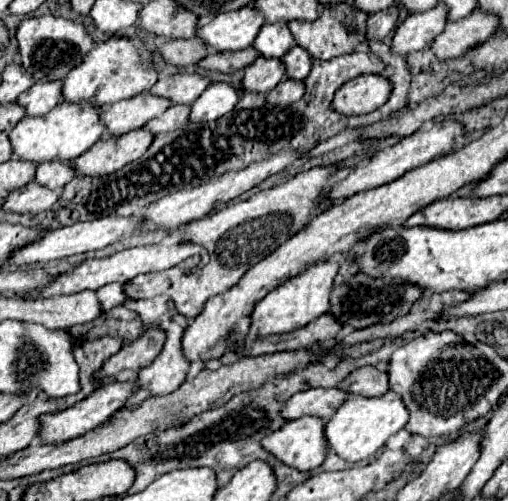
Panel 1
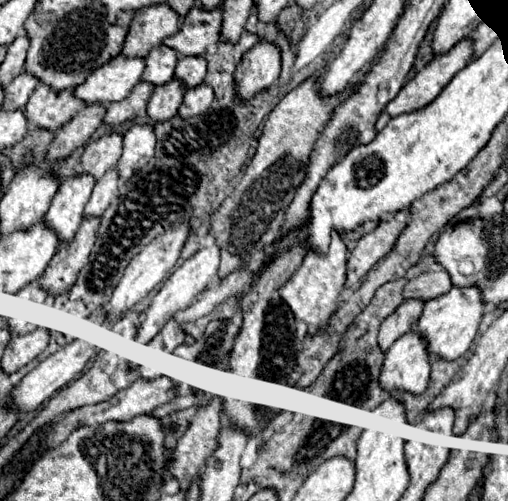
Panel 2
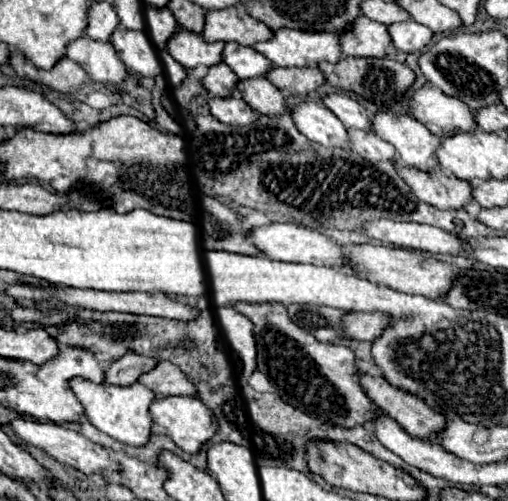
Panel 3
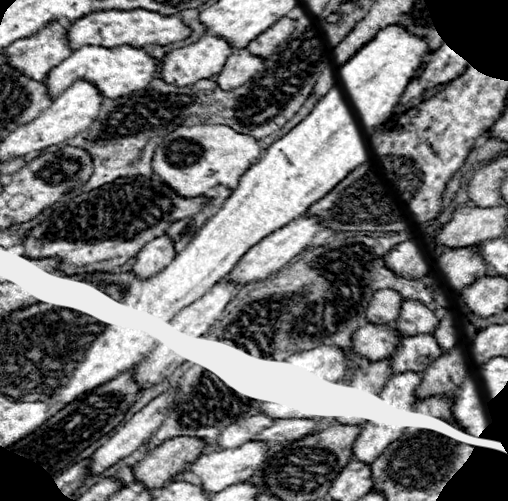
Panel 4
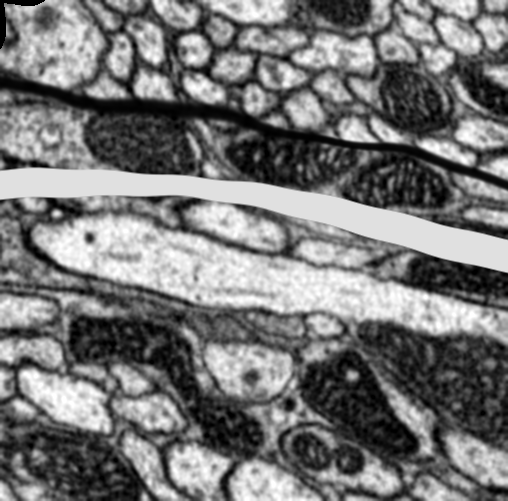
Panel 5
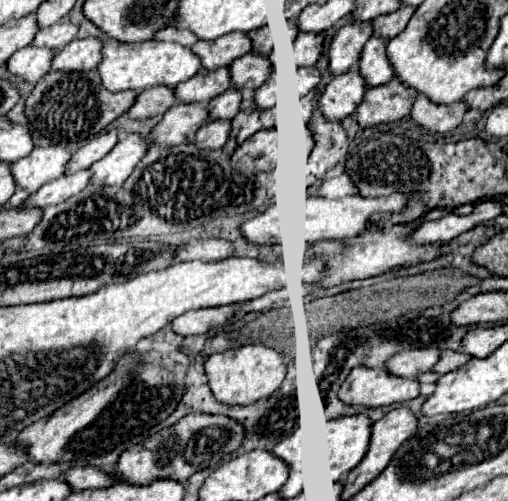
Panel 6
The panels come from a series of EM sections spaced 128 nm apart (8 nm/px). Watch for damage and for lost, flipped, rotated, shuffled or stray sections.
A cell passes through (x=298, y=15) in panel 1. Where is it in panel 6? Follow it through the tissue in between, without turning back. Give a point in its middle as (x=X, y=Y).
(x=213, y=55)

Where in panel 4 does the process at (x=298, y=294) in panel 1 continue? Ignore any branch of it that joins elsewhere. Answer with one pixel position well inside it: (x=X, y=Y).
(x=193, y=159)

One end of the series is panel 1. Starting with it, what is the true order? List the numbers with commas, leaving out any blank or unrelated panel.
1, 2, 3, 4, 5, 6

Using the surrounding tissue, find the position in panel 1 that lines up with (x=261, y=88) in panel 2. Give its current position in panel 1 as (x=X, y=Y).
(x=339, y=121)

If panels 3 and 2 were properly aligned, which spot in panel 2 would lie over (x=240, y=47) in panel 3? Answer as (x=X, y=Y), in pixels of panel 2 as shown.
(x=150, y=64)

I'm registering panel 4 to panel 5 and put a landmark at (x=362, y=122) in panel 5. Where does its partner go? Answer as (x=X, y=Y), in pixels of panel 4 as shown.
(x=295, y=419)

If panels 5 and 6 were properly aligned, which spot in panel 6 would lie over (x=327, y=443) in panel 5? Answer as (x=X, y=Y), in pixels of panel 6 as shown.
(x=173, y=441)

